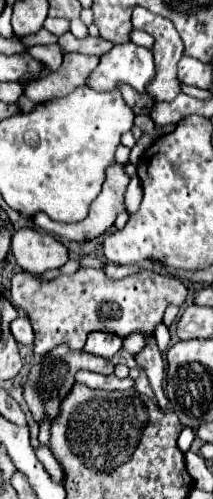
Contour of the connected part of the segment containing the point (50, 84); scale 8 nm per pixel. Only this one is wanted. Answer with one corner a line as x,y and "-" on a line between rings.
66,53
60,69
44,79
28,83
24,87
24,95
30,97
32,101
66,97
68,93
72,93
72,89
86,83
86,77
96,65
98,65
98,57
90,57
82,53

